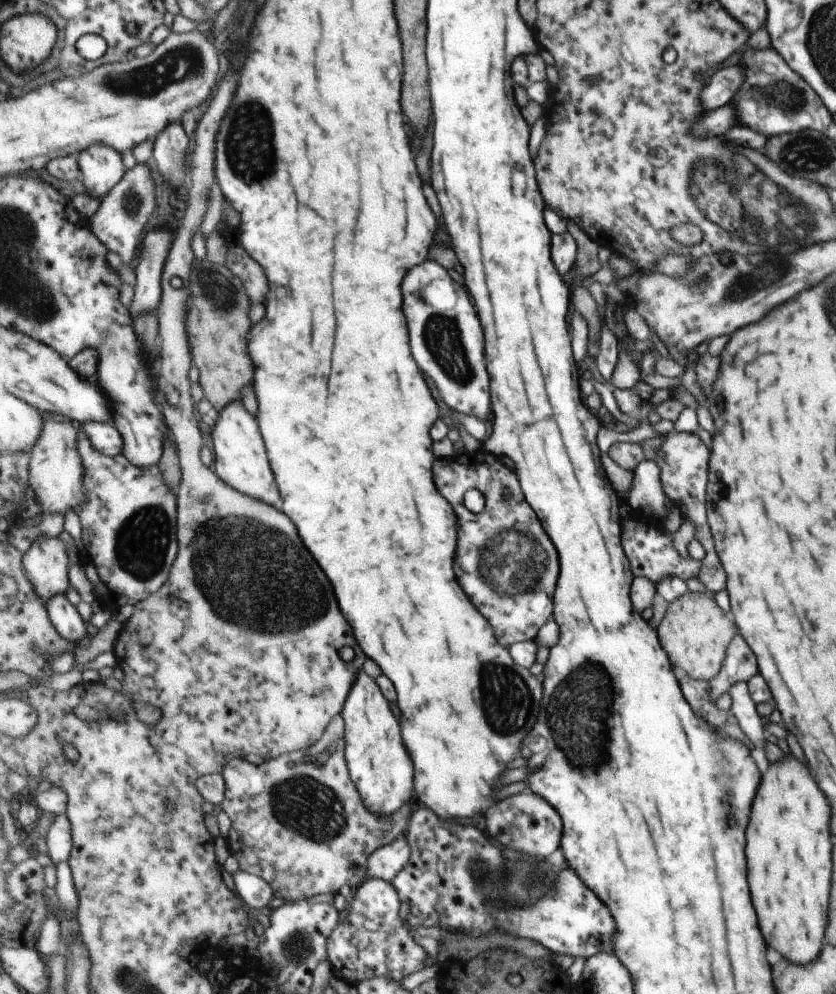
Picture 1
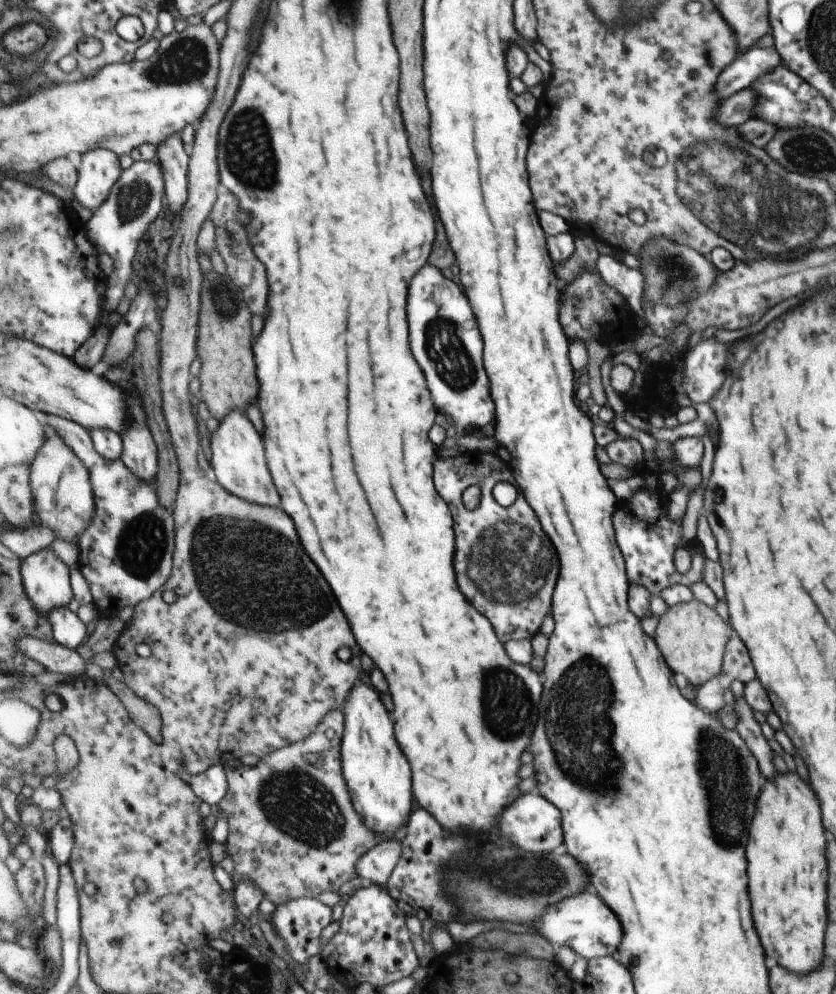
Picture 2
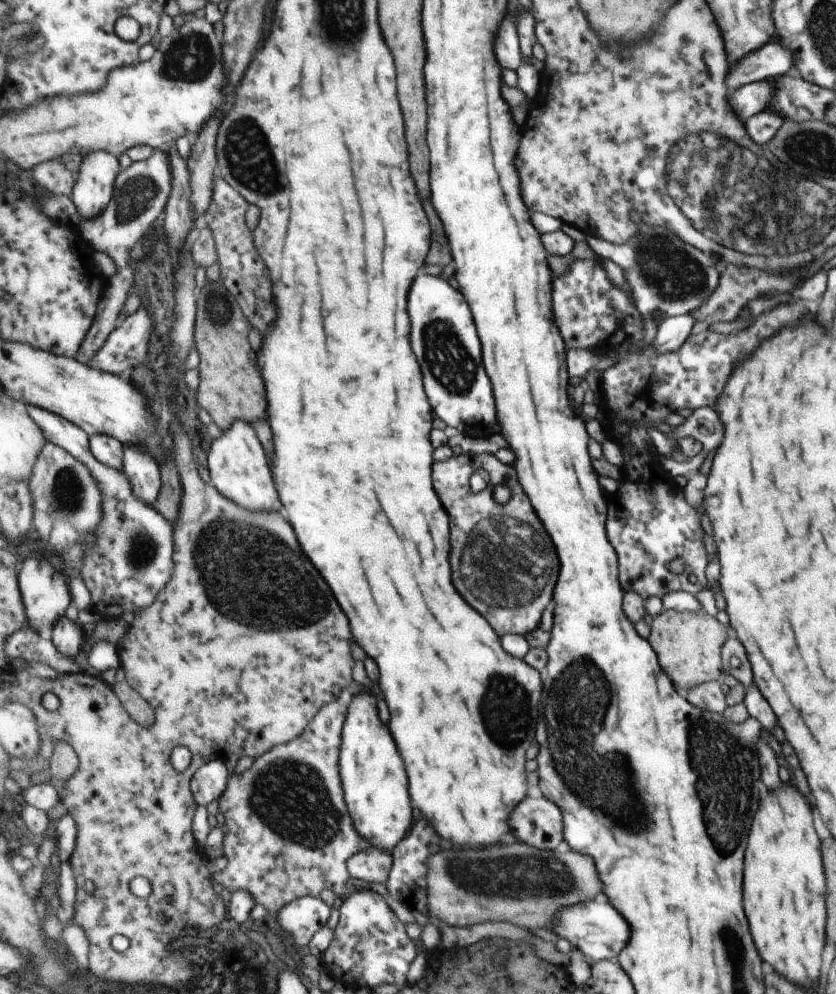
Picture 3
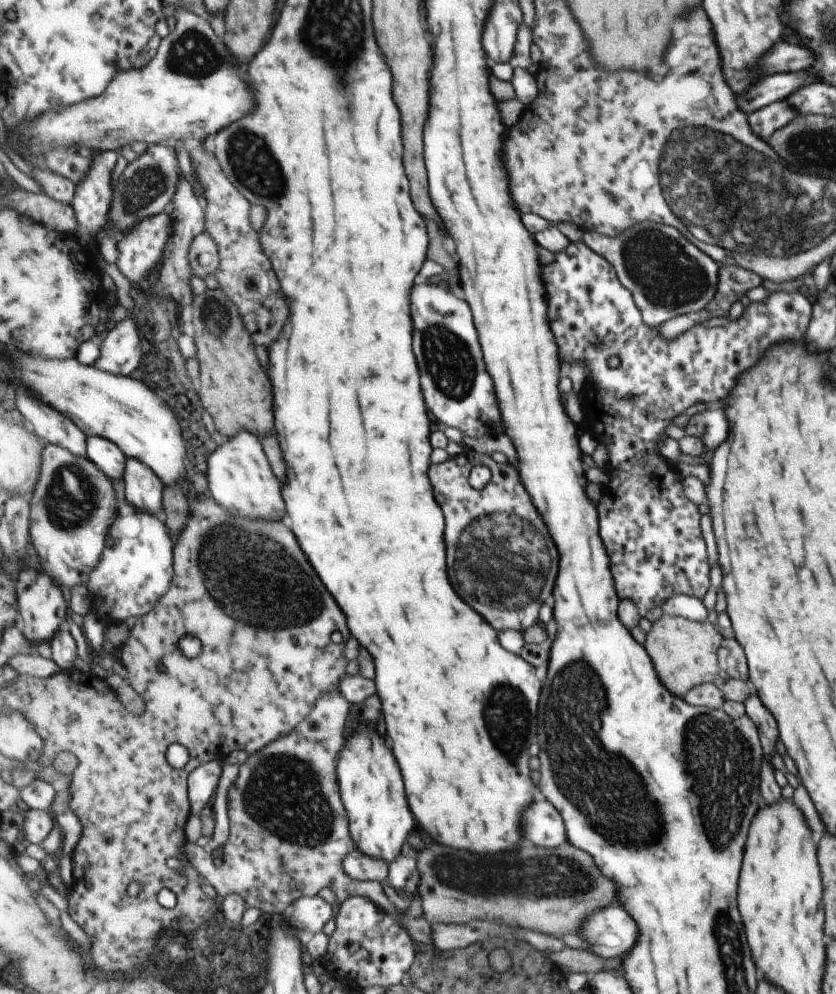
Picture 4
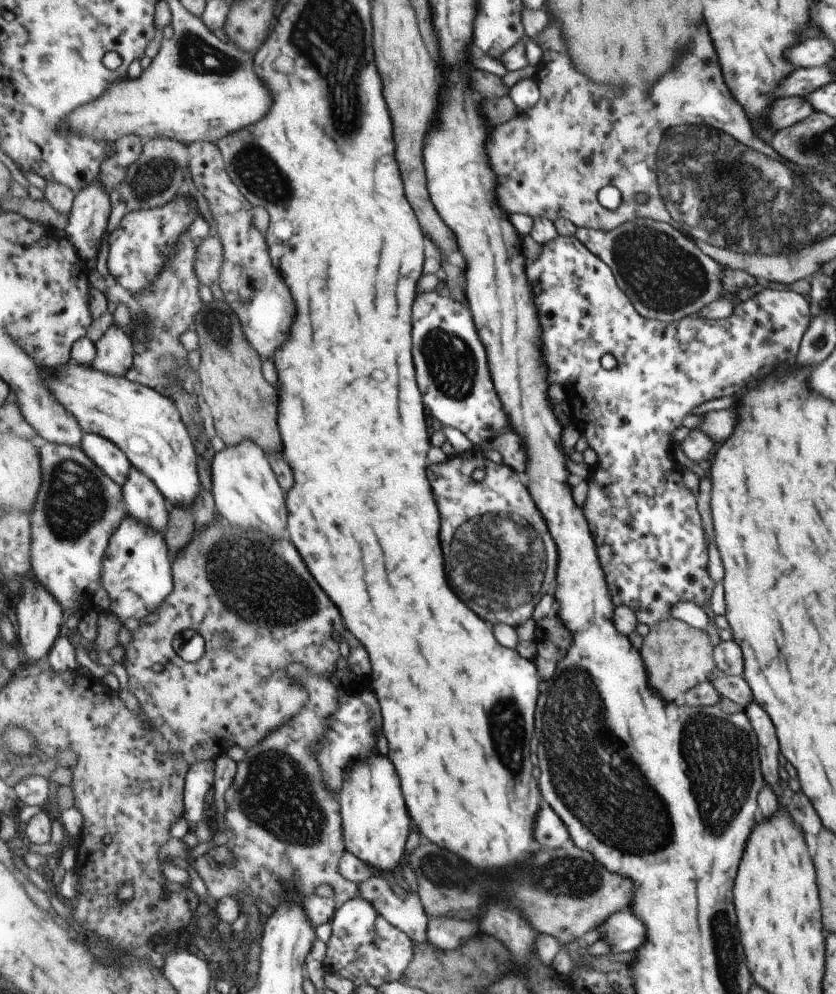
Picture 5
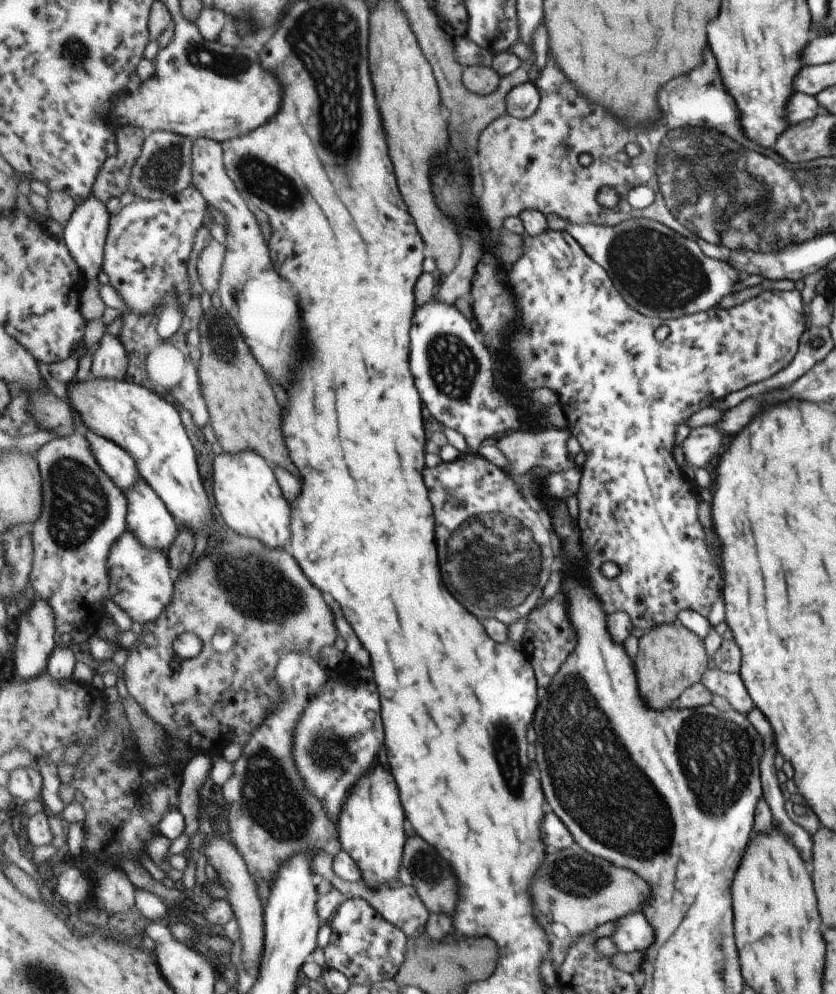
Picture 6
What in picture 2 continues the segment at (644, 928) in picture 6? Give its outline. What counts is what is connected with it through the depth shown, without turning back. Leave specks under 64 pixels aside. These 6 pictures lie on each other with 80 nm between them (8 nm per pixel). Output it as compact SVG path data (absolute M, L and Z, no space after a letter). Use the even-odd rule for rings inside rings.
M593 892L577 893L547 907L532 926L535 932L550 940L557 948L568 946L588 961L611 955L617 956L619 944L623 938L623 926L619 918Z

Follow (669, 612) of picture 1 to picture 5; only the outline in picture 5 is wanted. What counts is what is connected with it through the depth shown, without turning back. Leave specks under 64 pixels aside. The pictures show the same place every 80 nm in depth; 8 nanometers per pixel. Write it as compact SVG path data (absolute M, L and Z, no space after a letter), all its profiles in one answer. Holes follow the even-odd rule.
M671 616L662 620L657 626L650 628L641 648L651 688L657 690L667 702L671 702L696 684L709 682L714 667L713 650L714 646L705 629L693 628Z

